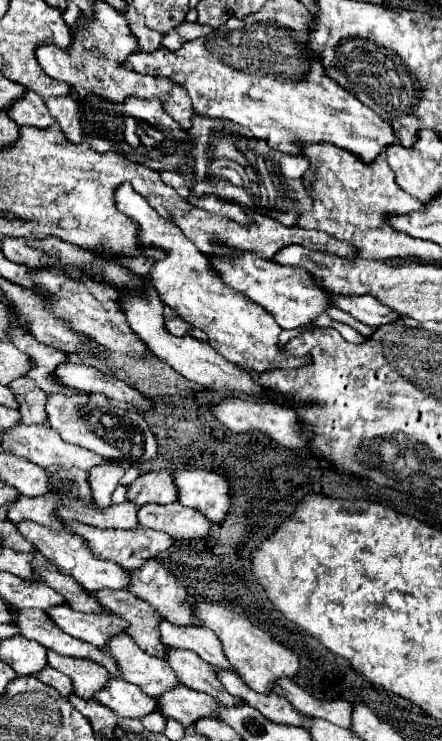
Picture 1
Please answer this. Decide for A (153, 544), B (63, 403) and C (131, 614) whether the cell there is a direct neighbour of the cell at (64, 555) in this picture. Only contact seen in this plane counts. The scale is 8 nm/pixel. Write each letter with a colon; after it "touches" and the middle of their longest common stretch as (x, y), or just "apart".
A: touches (96, 554)
B: apart
C: touches (110, 590)

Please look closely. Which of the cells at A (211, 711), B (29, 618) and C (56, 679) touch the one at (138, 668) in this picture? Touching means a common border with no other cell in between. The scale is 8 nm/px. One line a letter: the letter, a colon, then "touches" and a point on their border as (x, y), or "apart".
A: touches (168, 690)
B: touches (116, 661)
C: apart

